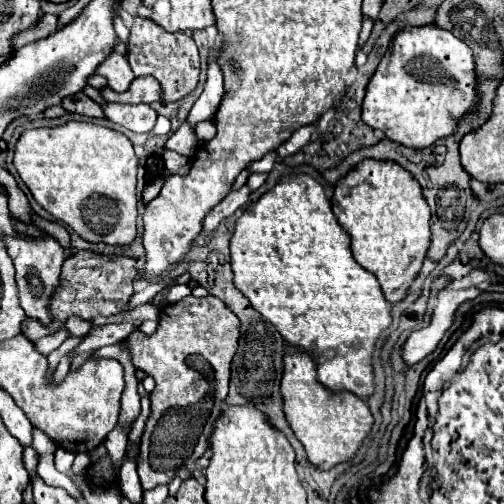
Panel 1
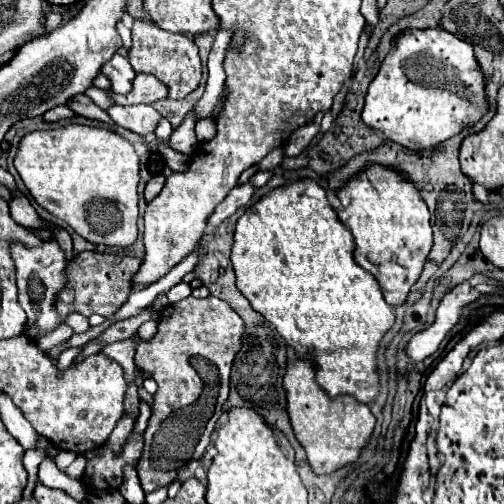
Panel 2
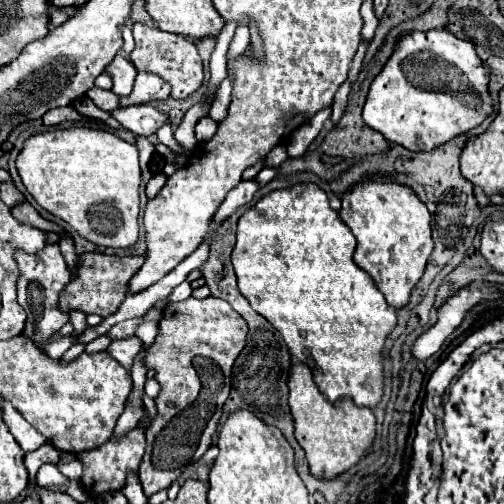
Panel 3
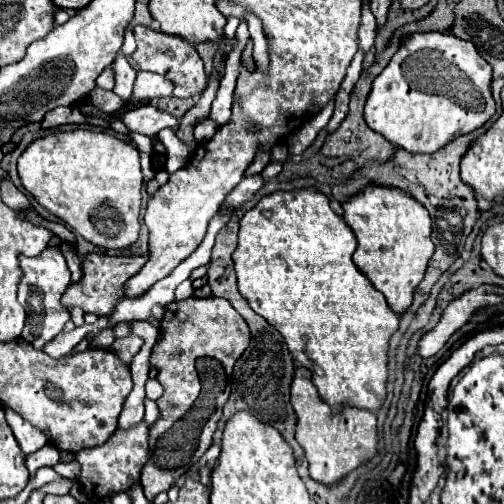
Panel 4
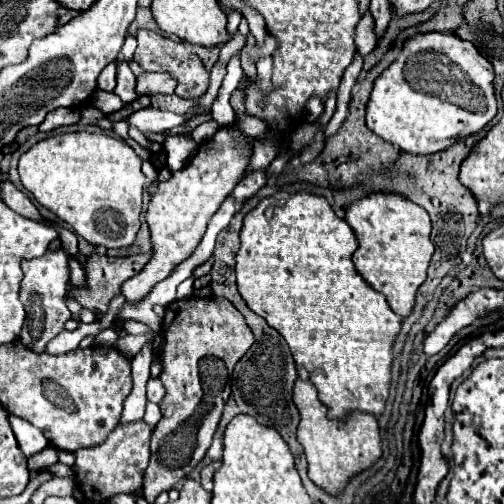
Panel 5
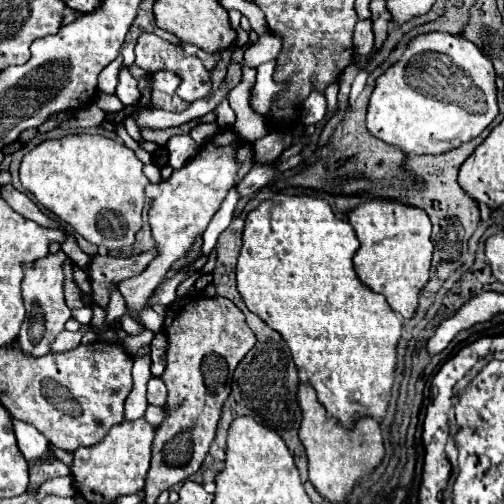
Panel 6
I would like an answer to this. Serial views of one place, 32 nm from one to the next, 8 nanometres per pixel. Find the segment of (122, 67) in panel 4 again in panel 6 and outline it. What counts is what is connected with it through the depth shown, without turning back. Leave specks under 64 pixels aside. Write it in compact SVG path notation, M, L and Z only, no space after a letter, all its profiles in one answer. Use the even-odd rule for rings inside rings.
M122 68L120 72L120 82L116 88L116 96L120 98L120 102L124 106L136 106L140 102L140 90L138 90L138 82L132 78L132 74L128 72L128 68Z

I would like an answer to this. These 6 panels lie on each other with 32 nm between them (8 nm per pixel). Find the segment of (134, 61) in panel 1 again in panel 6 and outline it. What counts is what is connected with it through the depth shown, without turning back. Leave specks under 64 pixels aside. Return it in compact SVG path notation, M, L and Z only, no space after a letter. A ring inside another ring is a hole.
M140 34L138 42L136 42L136 66L146 70L146 72L152 72L152 70L162 70L162 68L168 68L172 72L176 72L180 78L182 78L182 84L178 86L176 94L186 100L186 102L194 102L194 100L200 100L200 98L206 98L210 94L210 88L212 88L212 80L210 80L210 72L202 66L202 62L196 58L196 56L190 56L182 46L176 46L176 44L170 44L162 38L158 38L156 34Z

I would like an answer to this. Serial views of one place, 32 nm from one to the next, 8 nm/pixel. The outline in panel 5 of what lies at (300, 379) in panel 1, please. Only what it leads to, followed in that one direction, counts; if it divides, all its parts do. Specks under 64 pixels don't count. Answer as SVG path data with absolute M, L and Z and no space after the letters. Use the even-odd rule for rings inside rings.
M296 380L294 402L300 412L298 442L304 446L308 458L308 478L316 482L326 494L340 496L356 474L368 470L382 456L378 422L374 416L364 412L352 412L346 422L328 418L328 408L318 400L316 388L310 384L310 380Z

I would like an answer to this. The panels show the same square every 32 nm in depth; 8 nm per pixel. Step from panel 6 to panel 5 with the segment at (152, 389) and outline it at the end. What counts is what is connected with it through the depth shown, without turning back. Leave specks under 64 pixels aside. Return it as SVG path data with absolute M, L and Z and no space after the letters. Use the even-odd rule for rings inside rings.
M150 378L150 380L148 380L148 400L160 404L162 398L164 398L164 394L166 394L164 384L162 384L158 378Z

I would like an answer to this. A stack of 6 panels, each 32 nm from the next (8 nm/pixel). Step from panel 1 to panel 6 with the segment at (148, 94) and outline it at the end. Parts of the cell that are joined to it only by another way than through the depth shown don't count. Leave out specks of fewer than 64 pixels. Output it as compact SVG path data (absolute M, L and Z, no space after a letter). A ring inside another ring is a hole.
M160 70L160 72L154 72L152 76L144 76L144 78L138 82L138 88L144 90L148 84L150 84L152 90L162 90L162 92L174 94L176 88L180 86L180 78L178 78L174 72Z

